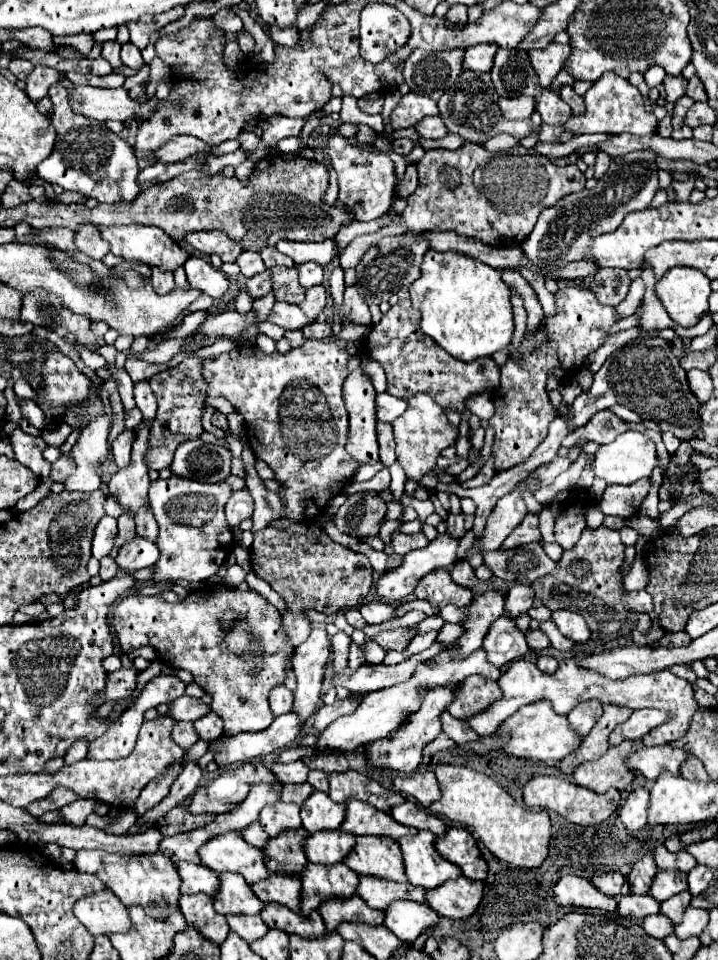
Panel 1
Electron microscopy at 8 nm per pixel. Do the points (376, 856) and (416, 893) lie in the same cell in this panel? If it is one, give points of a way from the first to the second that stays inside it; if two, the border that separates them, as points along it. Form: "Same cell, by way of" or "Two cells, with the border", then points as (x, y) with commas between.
Two cells, with the border (359, 875), (367, 874), (372, 876), (378, 876), (378, 878), (387, 878), (388, 880), (393, 881), (407, 881)

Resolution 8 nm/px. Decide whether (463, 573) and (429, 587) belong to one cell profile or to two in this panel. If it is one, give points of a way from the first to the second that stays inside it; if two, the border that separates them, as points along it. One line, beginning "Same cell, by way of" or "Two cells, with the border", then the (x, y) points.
Two cells, with the border (450, 569), (452, 580), (454, 580), (456, 584), (460, 584), (460, 586), (465, 586), (466, 588), (471, 588), (474, 590)

